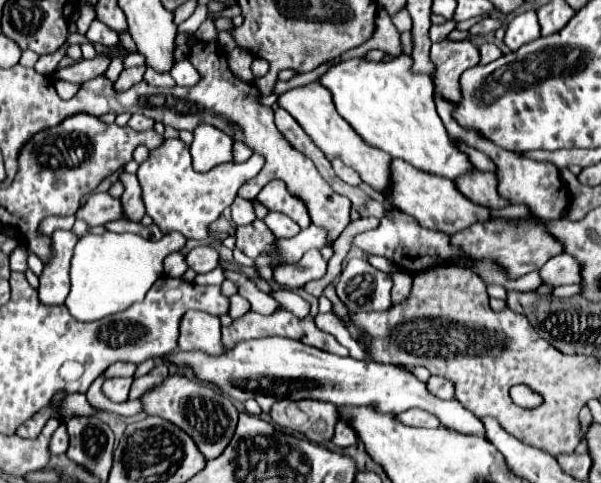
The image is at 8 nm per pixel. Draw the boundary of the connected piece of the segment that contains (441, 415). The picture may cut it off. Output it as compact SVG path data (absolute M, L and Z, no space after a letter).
M282 336L242 340L222 356L206 356L202 352L174 352L168 356L168 360L180 366L190 366L198 380L216 386L222 394L238 402L246 402L248 398L258 402L258 396L266 394L278 396L278 400L314 398L332 402L336 406L368 406L382 414L400 414L408 410L408 406L416 406L438 416L440 424L450 430L486 438L486 428L474 412L470 412L456 398L442 400L434 396L426 382L420 382L402 366L380 364L374 360L356 360L352 356L340 358L336 354Z

